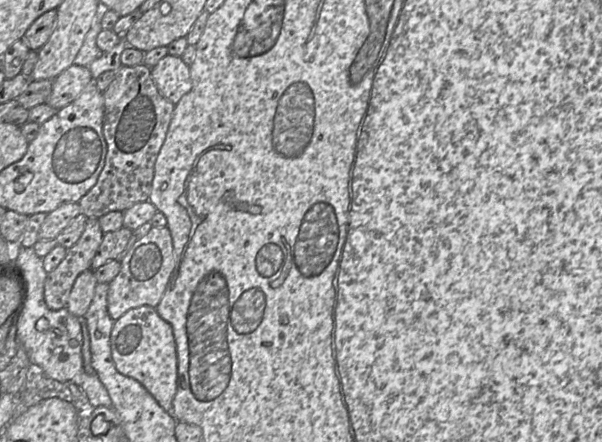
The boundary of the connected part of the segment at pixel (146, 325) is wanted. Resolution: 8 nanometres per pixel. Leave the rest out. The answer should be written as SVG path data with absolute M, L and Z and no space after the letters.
M156 307L130 309L117 319L110 334L111 355L119 373L138 381L168 412L177 389L176 343L171 326L156 312Z

